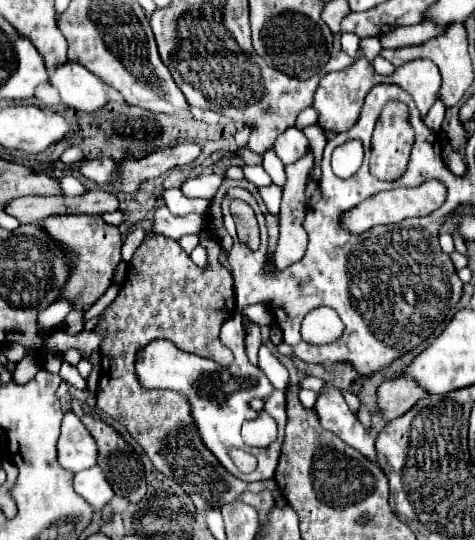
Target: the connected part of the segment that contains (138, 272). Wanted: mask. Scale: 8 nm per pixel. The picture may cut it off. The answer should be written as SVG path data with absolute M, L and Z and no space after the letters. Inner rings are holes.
M203 230L199 239L208 254L208 266L204 268L190 260L178 240L146 232L144 242L130 260L128 276L120 294L100 314L94 328L104 338L100 344L102 372L96 398L98 410L118 420L130 432L130 436L144 448L154 468L174 482L180 482L196 508L208 510L238 500L246 490L274 490L276 484L274 480L244 484L230 472L224 472L218 460L204 448L204 444L200 444L184 396L154 390L144 392L134 376L136 352L158 338L172 340L180 350L216 360L218 364L228 366L234 360L231 350L219 338L221 324L232 316L236 308L233 279L220 260L218 238Z

